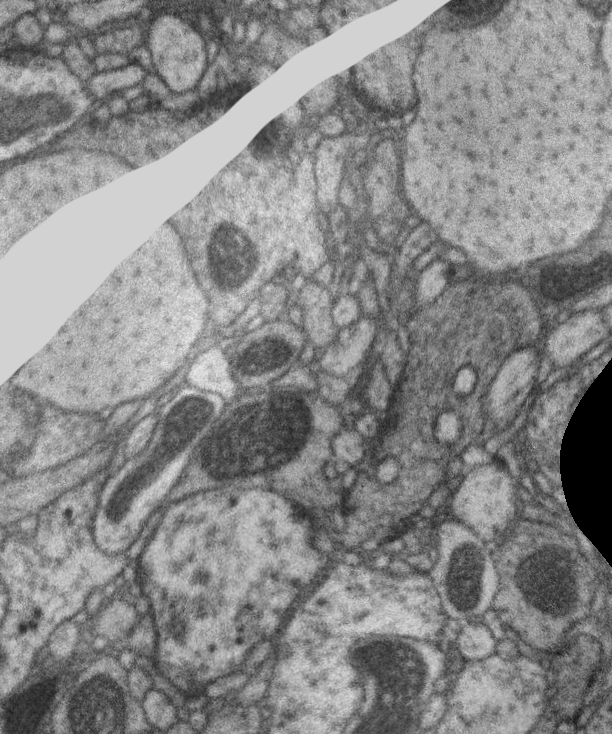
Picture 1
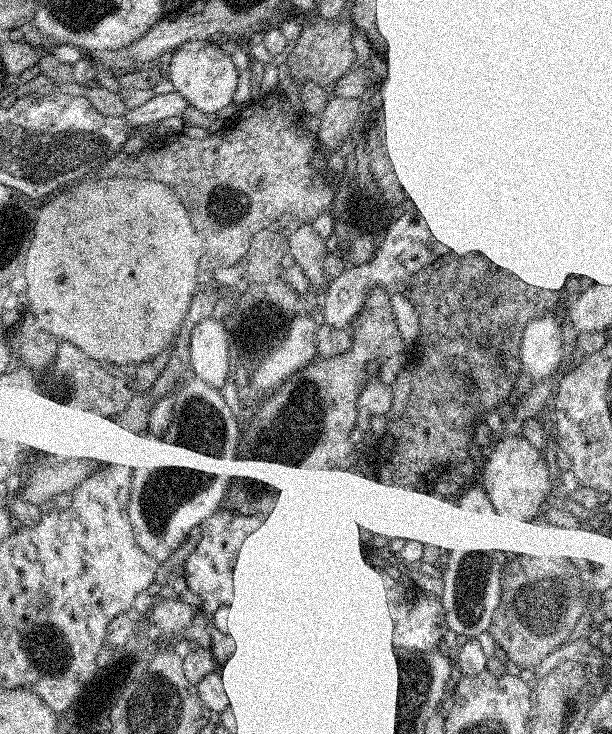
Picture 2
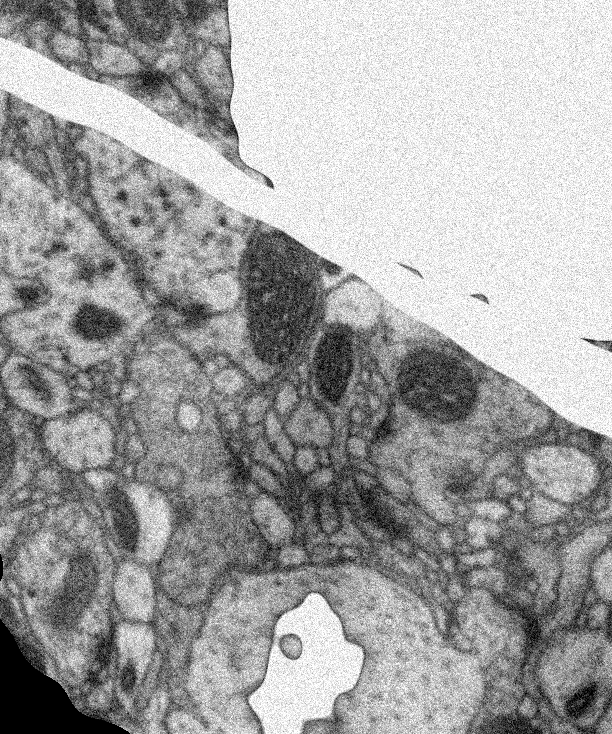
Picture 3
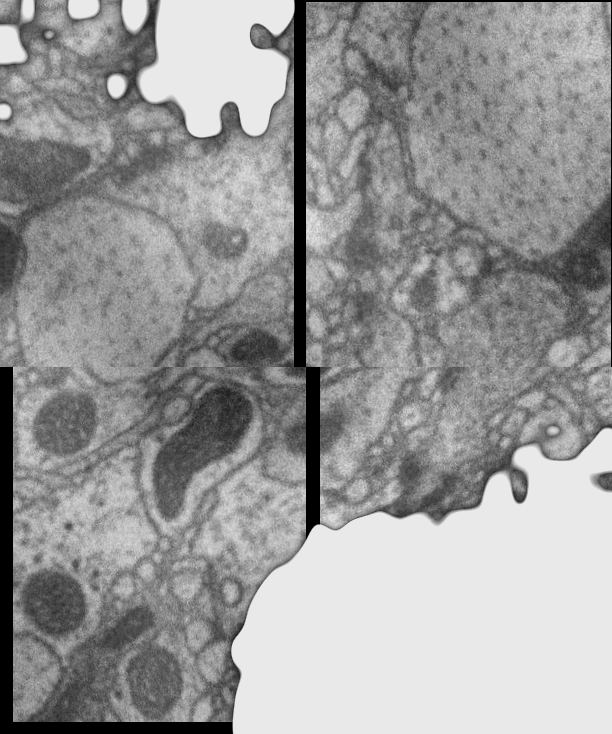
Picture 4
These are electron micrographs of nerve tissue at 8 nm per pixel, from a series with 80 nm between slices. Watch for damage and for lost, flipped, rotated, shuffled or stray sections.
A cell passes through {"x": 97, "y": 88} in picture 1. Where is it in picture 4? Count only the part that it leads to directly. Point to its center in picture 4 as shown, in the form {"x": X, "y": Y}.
{"x": 150, "y": 115}

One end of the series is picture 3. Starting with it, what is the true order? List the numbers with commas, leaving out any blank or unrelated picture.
3, 1, 2, 4

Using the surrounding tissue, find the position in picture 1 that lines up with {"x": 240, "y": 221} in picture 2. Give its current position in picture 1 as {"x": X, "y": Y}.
{"x": 246, "y": 273}

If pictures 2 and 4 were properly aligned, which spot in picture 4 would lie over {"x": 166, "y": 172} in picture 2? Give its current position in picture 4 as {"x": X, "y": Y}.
{"x": 152, "y": 199}

